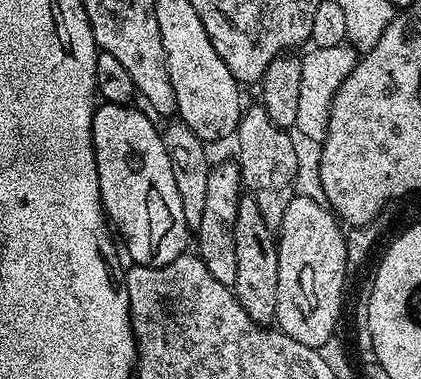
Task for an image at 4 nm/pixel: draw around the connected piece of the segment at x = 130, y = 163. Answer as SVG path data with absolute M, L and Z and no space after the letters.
M100 102L91 126L99 200L117 235L119 230L118 238L121 243L123 238L131 254L130 262L141 267L169 265L169 261L188 250L189 228L177 194L177 181L173 181L169 153L165 153L163 136L155 125L133 105Z

